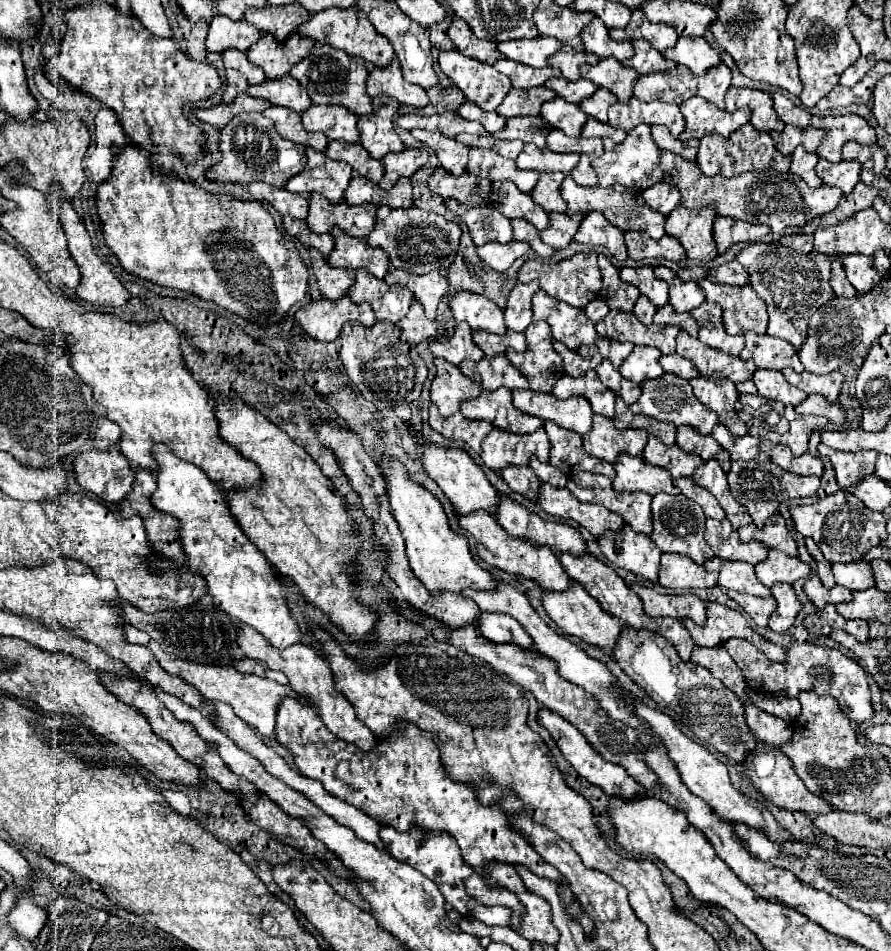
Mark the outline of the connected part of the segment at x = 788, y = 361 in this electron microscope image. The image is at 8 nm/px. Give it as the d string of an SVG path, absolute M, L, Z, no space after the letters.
M749 331L749 335L745 335L747 343L741 351L741 359L753 359L753 363L757 367L763 369L785 369L785 367L793 367L797 373L803 371L803 365L797 357L797 351L793 345L789 345L789 341L785 339L777 339L771 335L757 335L753 331Z

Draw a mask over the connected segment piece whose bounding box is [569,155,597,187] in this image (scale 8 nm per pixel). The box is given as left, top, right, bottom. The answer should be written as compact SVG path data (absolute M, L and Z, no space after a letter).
M581 155L581 159L579 159L579 163L577 163L577 167L573 169L573 173L569 173L571 177L573 177L573 181L577 183L577 185L597 185L597 175L595 175L595 171L591 169L591 159L587 157L587 155Z

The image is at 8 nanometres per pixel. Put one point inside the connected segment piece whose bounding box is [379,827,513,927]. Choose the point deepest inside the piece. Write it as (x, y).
(436, 856)

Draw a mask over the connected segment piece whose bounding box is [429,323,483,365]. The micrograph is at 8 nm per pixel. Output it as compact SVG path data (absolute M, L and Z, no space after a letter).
M457 323L455 325L455 335L447 343L437 343L429 345L429 351L435 357L443 357L445 361L459 365L463 359L481 359L483 351L473 343L471 331L467 323Z

